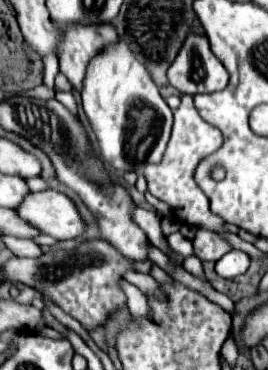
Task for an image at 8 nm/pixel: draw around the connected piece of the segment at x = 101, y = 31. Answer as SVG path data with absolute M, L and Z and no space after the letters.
M112 24L94 26L58 26L64 32L64 44L60 44L60 72L68 78L74 90L82 92L88 62L104 48L116 44L120 38Z

